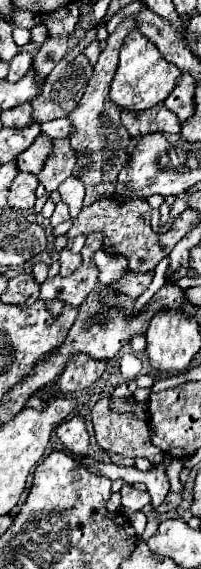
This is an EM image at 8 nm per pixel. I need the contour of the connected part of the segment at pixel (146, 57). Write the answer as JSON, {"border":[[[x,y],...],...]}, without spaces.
{"border":[[[133,30],[124,40],[124,46],[120,52],[120,64],[110,88],[110,98],[120,108],[148,110],[168,98],[168,94],[176,88],[180,76],[182,72],[174,68],[170,62],[166,62],[160,50],[150,40],[146,40],[146,36],[138,30]]]}

